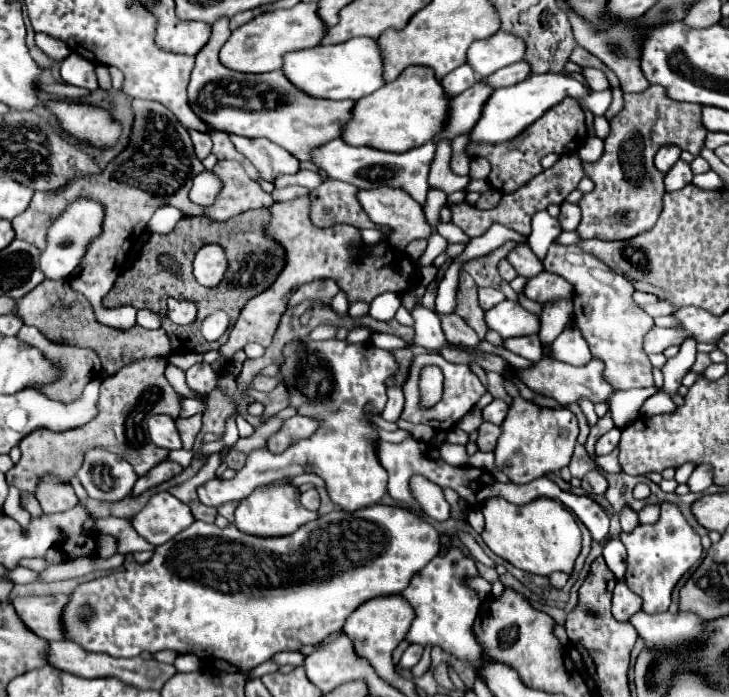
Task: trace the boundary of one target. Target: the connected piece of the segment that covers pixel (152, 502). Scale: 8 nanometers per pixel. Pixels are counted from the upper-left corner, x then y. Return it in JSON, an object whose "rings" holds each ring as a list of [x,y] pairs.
{"rings":[[[157,492],[149,498],[145,508],[132,520],[139,535],[159,546],[169,542],[173,536],[183,532],[193,522],[189,506],[179,502],[167,492]]]}

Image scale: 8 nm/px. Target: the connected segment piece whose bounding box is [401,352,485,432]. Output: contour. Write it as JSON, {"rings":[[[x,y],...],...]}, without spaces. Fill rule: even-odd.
{"rings":[[[419,354],[411,360],[411,366],[409,366],[409,376],[403,384],[403,392],[405,392],[405,408],[401,412],[401,418],[407,420],[407,422],[413,422],[413,424],[429,424],[431,428],[439,430],[439,432],[447,432],[451,430],[475,404],[477,400],[485,394],[485,388],[481,384],[481,380],[471,372],[469,366],[465,364],[451,364],[447,360],[443,360],[439,354]],[[427,364],[435,364],[443,370],[443,376],[445,376],[445,390],[443,390],[443,398],[437,406],[429,408],[429,410],[423,410],[419,406],[419,388],[417,388],[417,380],[419,380],[419,370]]]}

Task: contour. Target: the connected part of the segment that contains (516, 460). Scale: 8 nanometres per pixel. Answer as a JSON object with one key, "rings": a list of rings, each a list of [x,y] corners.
{"rings":[[[507,378],[505,388],[513,396],[513,404],[509,408],[505,422],[501,424],[503,434],[495,448],[495,464],[501,468],[501,472],[515,484],[527,484],[535,478],[555,474],[563,466],[569,466],[573,446],[579,434],[577,418],[567,408],[561,410],[539,408],[537,404],[519,398],[518,388]]]}

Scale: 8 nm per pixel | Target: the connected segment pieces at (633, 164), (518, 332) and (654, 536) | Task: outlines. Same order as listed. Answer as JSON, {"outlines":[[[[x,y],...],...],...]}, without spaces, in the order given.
{"outlines":[[[[649,86],[641,94],[625,94],[623,100],[625,100],[623,110],[611,118],[611,132],[605,138],[603,156],[597,162],[583,162],[583,172],[587,178],[593,180],[595,188],[589,194],[583,194],[583,198],[577,202],[583,218],[575,232],[579,234],[581,240],[589,240],[589,238],[627,240],[627,238],[635,238],[641,232],[651,230],[663,210],[663,194],[665,194],[665,174],[653,164],[655,152],[663,144],[677,144],[681,150],[699,154],[705,142],[705,136],[707,136],[707,128],[701,122],[701,106],[687,104],[687,102],[675,102],[667,98],[667,94],[659,86]]],[[[503,300],[501,304],[485,312],[485,322],[489,328],[499,332],[501,338],[529,336],[529,334],[537,334],[541,328],[539,316],[525,310],[521,304],[513,300]]],[[[663,502],[661,514],[655,524],[639,524],[633,532],[621,532],[619,538],[627,548],[627,572],[625,582],[627,586],[641,596],[643,610],[653,612],[667,612],[673,596],[673,588],[681,580],[681,576],[697,564],[697,560],[703,554],[701,538],[699,534],[687,524],[683,514],[675,504]]]]}

